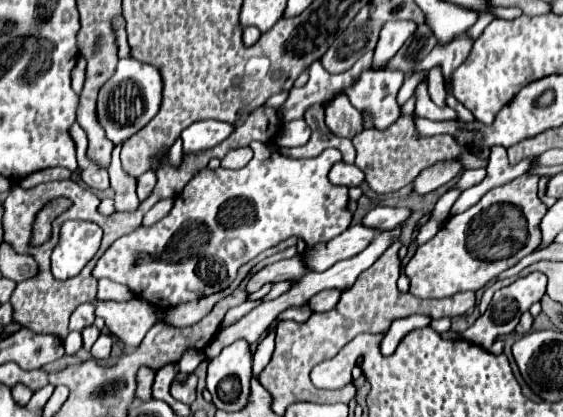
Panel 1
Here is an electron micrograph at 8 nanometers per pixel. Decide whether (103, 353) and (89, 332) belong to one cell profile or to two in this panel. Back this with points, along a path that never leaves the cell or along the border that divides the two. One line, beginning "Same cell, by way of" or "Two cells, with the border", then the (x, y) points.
Two cells, with the border (91, 352), (92, 346), (95, 344), (95, 341), (97, 341), (99, 335), (103, 331)

